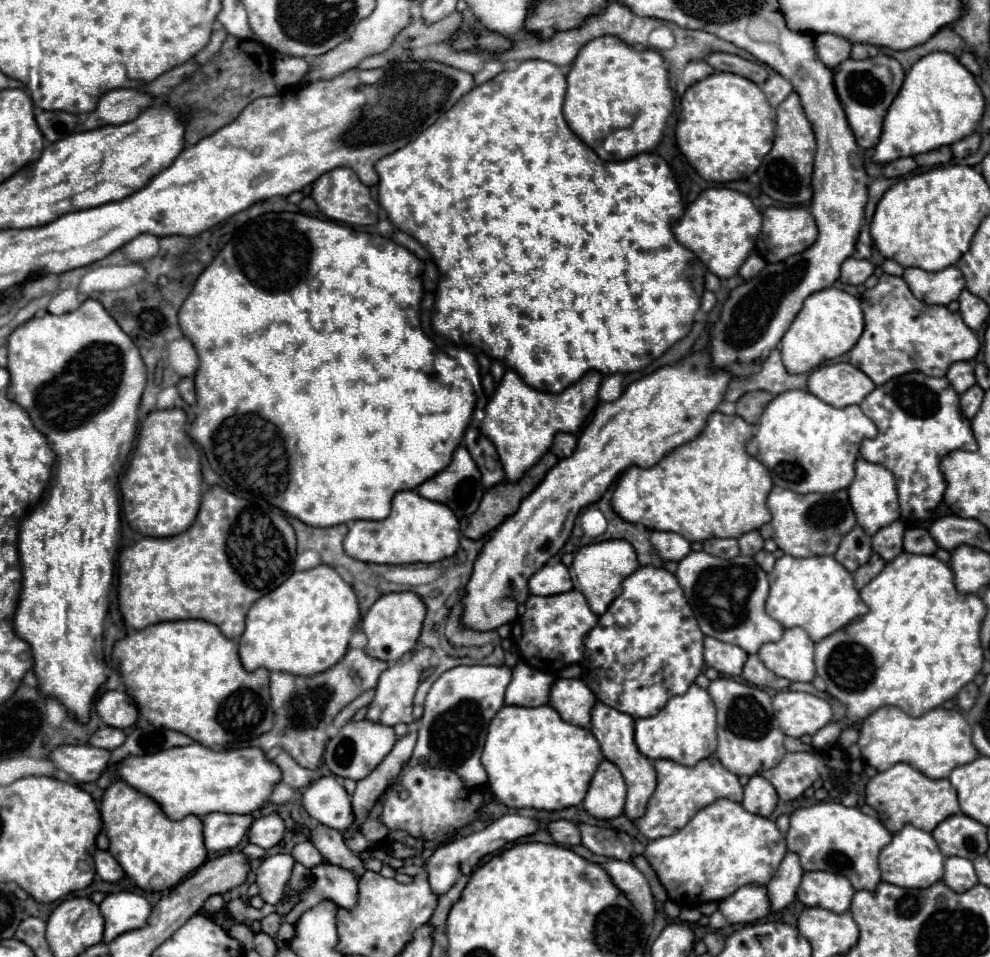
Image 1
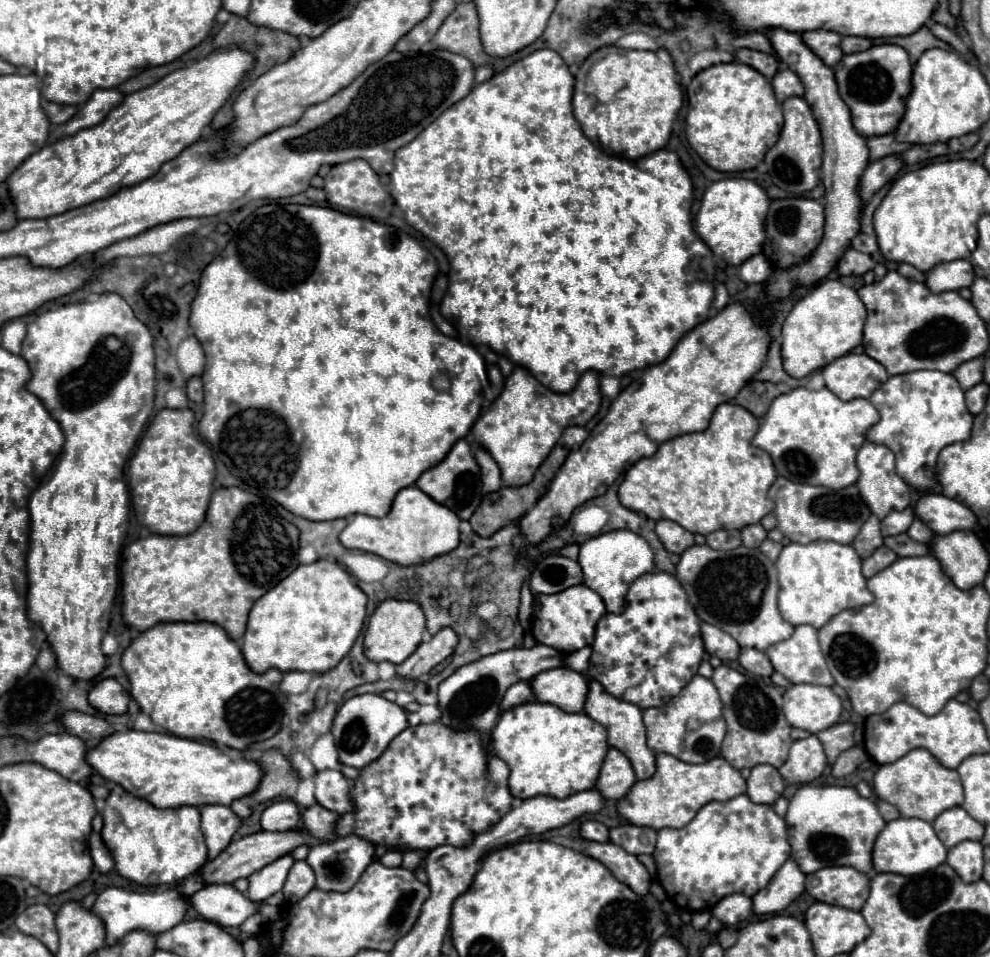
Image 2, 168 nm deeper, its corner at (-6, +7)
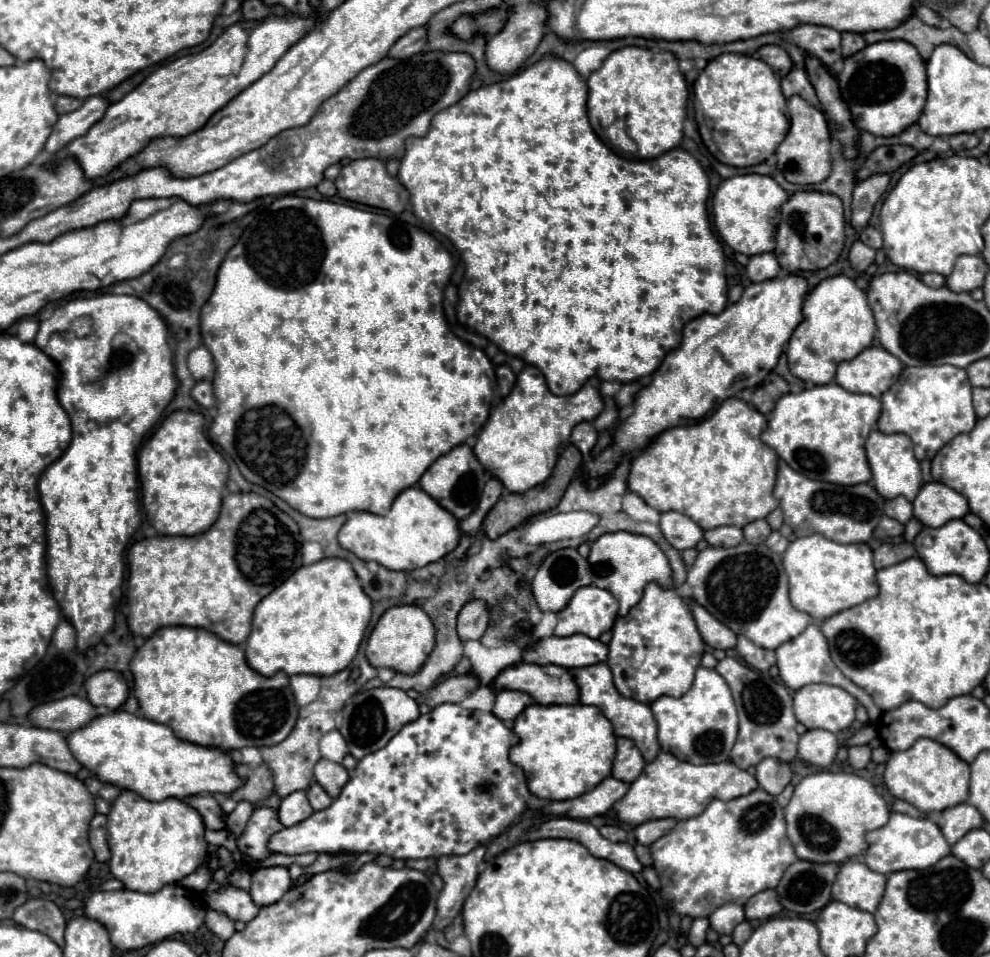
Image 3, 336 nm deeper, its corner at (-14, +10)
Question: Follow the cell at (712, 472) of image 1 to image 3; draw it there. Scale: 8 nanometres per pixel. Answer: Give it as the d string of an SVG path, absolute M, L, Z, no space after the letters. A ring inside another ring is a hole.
M727 398L711 416L661 432L641 450L629 472L629 490L659 512L681 512L703 530L737 526L765 518L779 502L773 496L777 454L761 442L767 420L741 398Z

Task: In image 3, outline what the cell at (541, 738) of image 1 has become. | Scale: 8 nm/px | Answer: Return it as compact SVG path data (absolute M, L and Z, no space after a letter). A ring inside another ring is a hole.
M531 704L513 722L519 742L511 748L511 762L523 768L527 788L543 800L569 800L595 788L611 774L615 756L615 734L611 722L595 706L541 706Z

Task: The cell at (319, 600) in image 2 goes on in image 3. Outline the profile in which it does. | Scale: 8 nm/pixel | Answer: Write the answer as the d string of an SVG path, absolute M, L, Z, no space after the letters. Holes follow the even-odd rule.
M323 558L315 564L301 566L295 574L291 574L281 586L277 586L269 596L265 596L253 616L253 630L247 638L245 656L251 668L255 668L263 676L273 676L283 670L287 676L293 674L317 674L329 676L341 672L355 658L363 634L367 630L371 618L371 598L363 592L363 586L351 568L351 564L343 558Z

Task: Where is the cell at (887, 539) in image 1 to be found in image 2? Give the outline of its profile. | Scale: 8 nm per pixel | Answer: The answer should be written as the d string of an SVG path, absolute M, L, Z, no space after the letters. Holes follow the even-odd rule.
M911 507L903 509L903 511L891 511L883 521L881 521L881 533L885 537L889 535L899 535L899 533L905 533L911 525L911 521L915 519L915 513Z

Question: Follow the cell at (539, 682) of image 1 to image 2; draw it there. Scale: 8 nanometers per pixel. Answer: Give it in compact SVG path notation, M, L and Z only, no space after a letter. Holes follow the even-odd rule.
M519 681L515 685L511 685L505 695L503 695L503 703L501 703L501 711L507 711L507 707L517 707L519 703L529 703L531 699L535 699L531 687L527 681Z

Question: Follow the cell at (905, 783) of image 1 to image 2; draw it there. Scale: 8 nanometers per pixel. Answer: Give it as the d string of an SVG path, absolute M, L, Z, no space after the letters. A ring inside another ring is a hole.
M913 749L895 763L881 765L873 779L873 789L879 799L895 805L901 817L933 821L943 811L963 803L963 787L955 769L943 767L927 749Z

